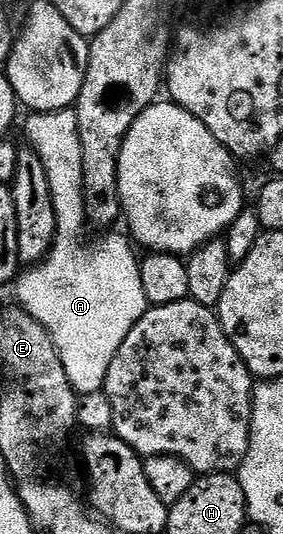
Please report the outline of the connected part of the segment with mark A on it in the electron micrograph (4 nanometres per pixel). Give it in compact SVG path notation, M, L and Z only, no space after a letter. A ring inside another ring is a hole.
M73 110L60 112L38 112L29 116L28 143L39 154L43 166L47 170L47 182L51 186L51 198L55 206L57 219L57 235L54 236L49 257L42 268L33 266L29 272L16 281L16 303L27 309L53 337L59 358L63 362L63 370L67 370L67 378L73 391L81 396L104 389L107 370L111 370L111 362L115 354L123 346L127 334L149 311L151 305L143 290L141 277L141 260L133 253L134 245L128 235L120 236L113 232L102 244L88 248L81 235L85 232L85 216L87 217L87 201L85 198L85 179L83 178L83 146L79 142L79 122Z

